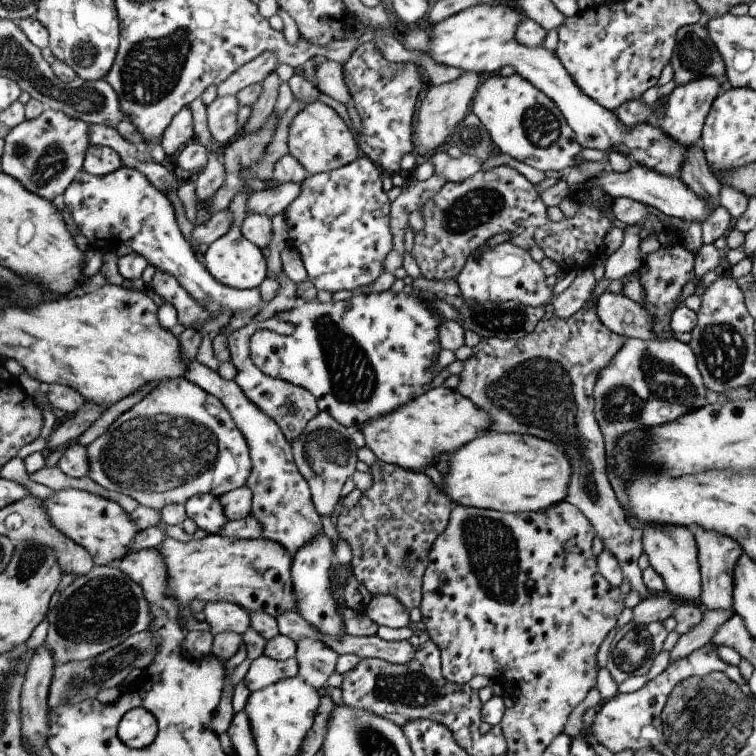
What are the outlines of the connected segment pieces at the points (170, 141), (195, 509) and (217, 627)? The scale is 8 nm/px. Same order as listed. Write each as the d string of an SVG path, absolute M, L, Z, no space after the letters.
M188 106L179 110L163 130L160 148L165 156L176 154L194 136L192 112Z
M210 493L189 498L184 504L185 511L196 524L208 535L218 535L229 518L224 514L219 497Z
M208 601L203 611L214 636L223 632L237 632L243 636L251 626L249 612L236 603Z

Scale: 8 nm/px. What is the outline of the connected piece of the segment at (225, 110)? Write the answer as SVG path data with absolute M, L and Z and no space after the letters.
M234 95L216 97L206 105L208 130L216 142L223 146L231 142L231 138L238 134L237 116L242 106Z

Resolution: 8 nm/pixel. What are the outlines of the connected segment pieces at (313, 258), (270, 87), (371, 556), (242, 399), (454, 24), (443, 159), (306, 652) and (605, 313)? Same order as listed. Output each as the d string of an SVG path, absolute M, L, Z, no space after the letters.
M360 154L358 158L355 158L351 163L348 163L343 167L331 170L330 172L308 176L304 182L302 182L303 185L301 186L298 198L295 198L290 202L289 208L285 210L285 225L289 230L289 245L293 246L294 250L297 250L300 253L303 265L309 275L308 280L314 284L317 290L328 290L333 293L340 292L340 290L356 290L356 288L360 288L360 286L372 284L378 276L383 273L383 262L385 261L386 256L388 256L388 253L392 250L393 236L389 225L391 202L386 196L386 191L382 189L382 182L380 179L382 174L383 172L376 164L364 154Z
M276 71L270 73L262 82L262 92L258 100L252 105L247 123L242 127L241 136L250 136L260 132L260 128L266 124L268 116L272 114L276 104L279 104L277 94L281 80Z
M376 460L369 471L372 486L362 492L355 507L340 511L336 530L351 546L353 576L361 582L371 596L393 594L409 611L421 605L423 576L429 563L433 542L447 527L454 502L425 474Z
M196 360L189 364L185 377L218 398L230 411L235 424L247 438L253 464L245 484L253 492L250 515L260 521L264 538L279 542L294 558L298 549L308 541L313 541L313 538L322 532L322 524L311 497L308 481L298 470L291 449L292 444L286 440L278 423L246 398L235 380L222 378L216 371Z
M480 3L469 6L466 10L431 26L431 50L428 55L438 64L454 66L463 71L475 71L483 78L498 74L503 66L510 65L515 68L516 74L556 103L583 148L596 148L603 152L613 150L612 152L619 152L635 164L669 177L680 178L689 148L674 142L660 126L640 123L627 127L612 111L600 106L574 84L569 72L553 51L543 46L522 46L515 34L518 25L525 18L526 15L512 4Z
M434 151L425 160L433 166L436 175L455 183L462 182L476 174L484 162L484 160L481 161L468 155L453 159L447 152L440 151Z
M303 638L297 642L295 656L298 661L298 676L316 690L323 686L328 688L328 678L335 672L338 656L336 651L329 649L321 640Z
M606 291L597 300L595 311L608 330L625 338L654 339L653 315L622 293Z

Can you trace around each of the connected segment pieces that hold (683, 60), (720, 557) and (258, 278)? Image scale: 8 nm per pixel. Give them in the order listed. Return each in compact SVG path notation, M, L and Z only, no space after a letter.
M704 13L696 23L681 26L675 34L675 47L669 64L674 68L673 79L679 85L703 76L724 80L722 57L715 42L706 33L708 20Z
M694 527L692 533L698 547L701 574L700 605L704 609L726 609L733 612L733 570L737 565L738 557L743 553L743 548L730 536L714 530Z
M248 191L235 194L228 208L232 212L231 229L224 236L215 240L203 254L205 256L205 267L215 280L235 289L258 288L267 277L266 272L268 272L266 258L261 248L244 238L240 230L242 222L248 215L246 210L250 194Z

